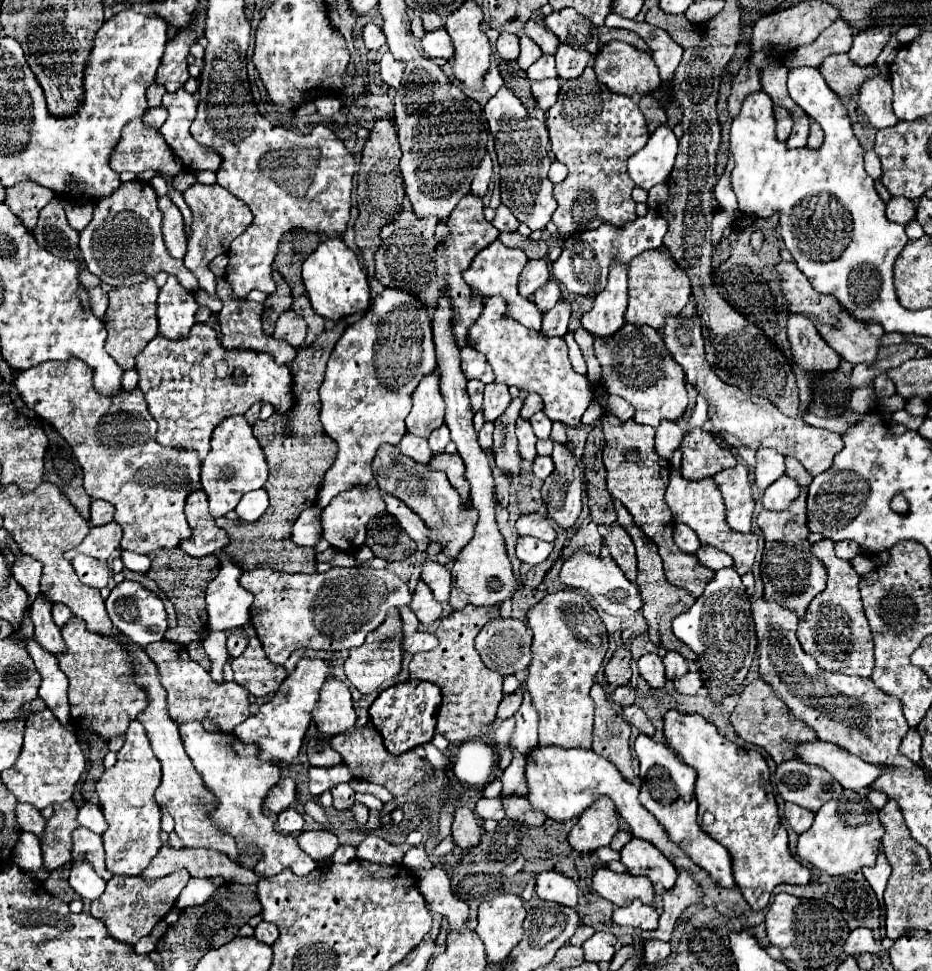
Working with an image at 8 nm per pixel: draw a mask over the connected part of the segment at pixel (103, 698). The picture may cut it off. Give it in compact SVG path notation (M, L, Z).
M76 615L62 625L60 633L66 643L66 651L56 655L56 659L70 681L68 699L72 721L80 729L96 733L106 741L124 735L130 721L134 721L138 713L148 707L148 693L134 683L136 665L130 649L126 649L126 643L118 641L118 637L86 629L86 623L82 623Z

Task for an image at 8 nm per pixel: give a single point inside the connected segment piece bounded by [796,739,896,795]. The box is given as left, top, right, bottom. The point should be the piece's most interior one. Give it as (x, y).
(853, 773)

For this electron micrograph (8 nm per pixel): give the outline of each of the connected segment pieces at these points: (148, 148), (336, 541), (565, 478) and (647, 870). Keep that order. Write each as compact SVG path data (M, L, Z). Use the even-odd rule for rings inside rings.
M134 119L122 131L122 137L110 157L110 167L116 173L132 171L166 171L168 175L176 175L182 171L182 161L172 153L164 135L148 127L142 119Z
M354 485L352 489L348 491L342 491L338 497L334 497L330 501L328 507L322 509L322 527L324 527L324 533L322 537L334 547L334 549L340 549L340 551L350 551L354 553L356 549L362 547L364 539L366 539L366 525L368 521L382 513L386 509L386 503L384 503L384 497L382 497L382 491L378 485Z
M554 443L552 461L556 469L544 481L542 501L546 503L548 517L560 527L570 529L582 511L584 473L570 443Z
M632 837L622 851L620 861L626 865L630 875L644 875L654 885L662 885L664 889L674 887L676 881L676 869L674 865L646 839Z

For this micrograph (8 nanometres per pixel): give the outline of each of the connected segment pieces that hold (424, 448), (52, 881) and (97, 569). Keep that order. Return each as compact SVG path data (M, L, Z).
M406 433L398 447L404 455L408 455L410 459L418 463L428 463L432 457L432 451L428 451L428 441L422 437L414 437L412 433Z
M66 863L66 865L62 865L60 869L52 871L52 873L48 875L48 879L44 881L46 891L48 891L50 895L58 897L60 901L66 901L66 903L70 903L72 899L80 899L78 893L68 885L68 873L70 873L70 863Z
M78 555L78 557L72 559L72 565L74 565L74 571L78 573L82 583L86 583L90 587L96 587L96 589L102 589L102 587L108 585L108 579L110 579L108 561Z

